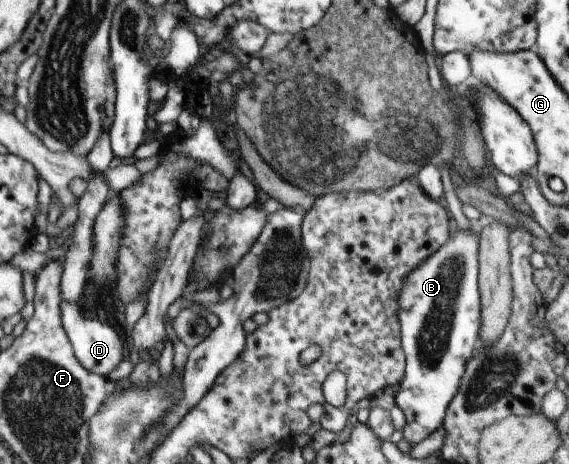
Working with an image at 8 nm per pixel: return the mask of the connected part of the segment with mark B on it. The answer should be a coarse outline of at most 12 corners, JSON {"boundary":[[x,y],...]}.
{"boundary":[[479,222],[399,293],[410,446],[443,424],[479,342]]}

